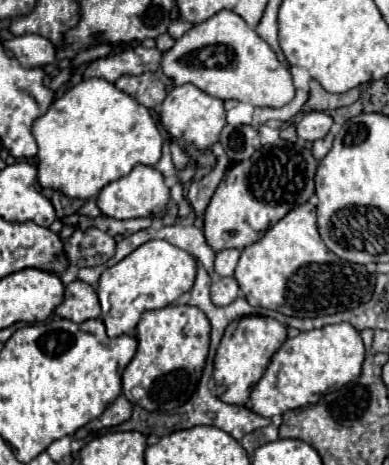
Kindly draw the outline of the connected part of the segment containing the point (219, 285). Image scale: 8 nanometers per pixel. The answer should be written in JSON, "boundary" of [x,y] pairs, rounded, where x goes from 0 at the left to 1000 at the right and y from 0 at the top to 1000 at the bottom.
{"boundary":[[[604,596],[553,600],[542,613],[542,647],[553,656],[589,656],[614,639],[614,613]]]}

